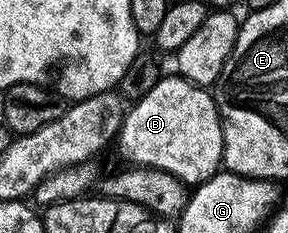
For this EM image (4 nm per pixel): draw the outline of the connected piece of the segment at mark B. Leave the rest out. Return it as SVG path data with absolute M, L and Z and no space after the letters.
M163 76L159 83L143 98L132 105L123 115L123 127L117 135L117 146L123 149L128 163L135 166L161 168L180 178L188 187L194 188L200 182L207 182L223 166L223 119L219 117L219 105L210 89L195 86L182 76Z

